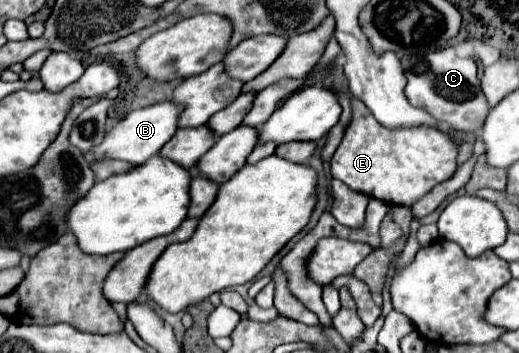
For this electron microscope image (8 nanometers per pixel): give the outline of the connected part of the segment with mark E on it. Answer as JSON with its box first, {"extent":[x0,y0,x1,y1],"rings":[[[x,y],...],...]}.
{"extent":[331,97,457,205],"rings":[[[357,97],[351,99],[351,107],[353,107],[351,123],[345,129],[345,135],[331,159],[331,175],[335,179],[387,205],[413,205],[419,197],[431,191],[437,183],[449,179],[455,173],[457,143],[451,135],[445,135],[445,131],[441,131],[439,127],[399,127],[399,129],[389,131],[387,127],[381,127],[381,123],[373,119],[371,111]]]}

